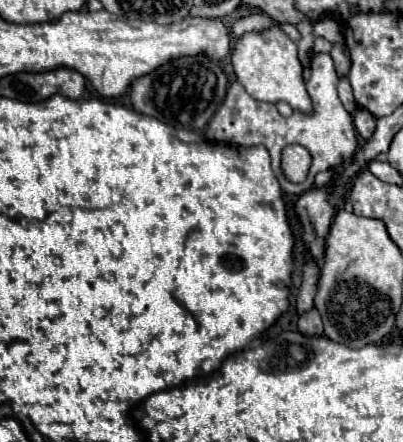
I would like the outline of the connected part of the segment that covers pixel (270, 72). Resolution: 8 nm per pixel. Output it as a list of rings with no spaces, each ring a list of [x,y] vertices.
[[[271,27],[269,31],[259,33],[245,33],[235,49],[233,49],[233,69],[237,75],[237,81],[247,89],[247,93],[257,101],[269,101],[289,103],[295,111],[311,113],[311,97],[307,95],[305,81],[303,81],[303,65],[297,57],[297,45],[279,29]]]

